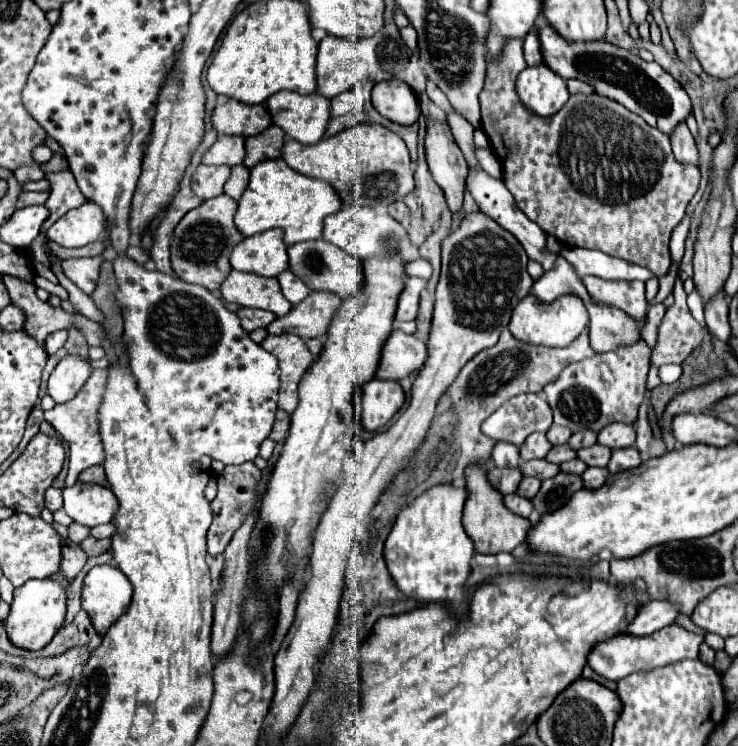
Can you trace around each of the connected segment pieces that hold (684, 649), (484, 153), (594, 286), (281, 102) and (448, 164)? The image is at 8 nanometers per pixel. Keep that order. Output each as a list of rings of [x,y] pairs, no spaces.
[[[672,623],[652,635],[620,635],[608,641],[598,643],[592,653],[588,655],[588,665],[602,677],[610,679],[610,681],[618,681],[630,673],[638,673],[638,671],[652,671],[656,667],[664,667],[670,663],[678,663],[684,659],[698,659],[698,647],[704,641],[702,635],[690,633],[684,627]]]
[[[474,145],[474,155],[476,155],[480,167],[488,175],[492,175],[492,177],[500,177],[502,175],[502,163],[500,163],[500,159],[494,155],[494,151],[490,147],[484,147],[482,149],[482,147],[476,147]]]
[[[594,275],[584,277],[582,283],[590,295],[590,301],[596,305],[618,307],[636,319],[642,319],[648,311],[648,303],[644,297],[644,283],[604,281]]]
[[[278,91],[276,95],[272,95],[266,101],[266,109],[270,111],[272,123],[282,127],[286,135],[290,135],[292,139],[296,139],[302,145],[318,143],[324,137],[326,125],[330,121],[330,101],[318,93],[304,97],[300,93],[292,93],[292,91]]]
[[[428,121],[426,159],[434,181],[442,187],[446,195],[450,211],[458,211],[462,207],[462,193],[466,187],[468,167],[448,125]]]

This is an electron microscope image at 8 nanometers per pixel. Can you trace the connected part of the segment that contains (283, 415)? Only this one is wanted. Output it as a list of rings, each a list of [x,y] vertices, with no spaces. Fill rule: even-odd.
[[[276,411],[276,421],[274,421],[274,427],[272,427],[272,433],[270,433],[270,439],[272,441],[282,441],[286,435],[288,435],[288,429],[290,429],[290,415],[286,411]]]

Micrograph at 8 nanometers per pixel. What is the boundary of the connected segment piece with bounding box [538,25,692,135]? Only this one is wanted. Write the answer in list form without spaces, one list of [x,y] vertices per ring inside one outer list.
[[[550,25],[542,27],[540,31],[540,43],[542,43],[542,55],[544,63],[556,71],[562,79],[580,79],[594,87],[596,93],[602,97],[608,97],[632,113],[640,115],[648,125],[664,131],[666,135],[672,135],[676,123],[686,121],[686,115],[692,111],[692,103],[688,101],[686,91],[682,85],[666,73],[658,63],[646,63],[638,55],[632,55],[630,51],[612,45],[608,41],[586,41],[586,43],[570,43],[562,35],[558,35]]]

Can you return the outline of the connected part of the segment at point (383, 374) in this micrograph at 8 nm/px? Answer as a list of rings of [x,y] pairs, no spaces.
[[[394,329],[382,345],[376,379],[402,379],[410,371],[418,371],[426,359],[426,343],[414,335],[406,335]]]

